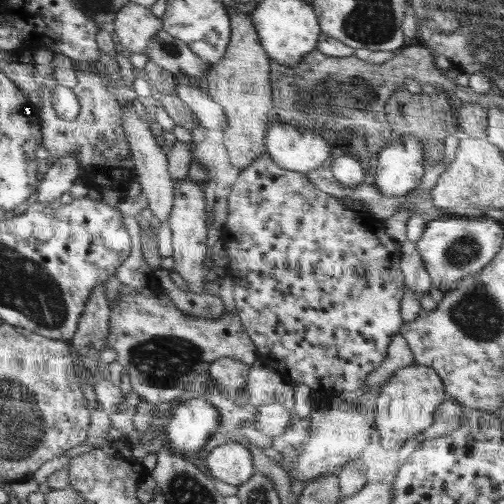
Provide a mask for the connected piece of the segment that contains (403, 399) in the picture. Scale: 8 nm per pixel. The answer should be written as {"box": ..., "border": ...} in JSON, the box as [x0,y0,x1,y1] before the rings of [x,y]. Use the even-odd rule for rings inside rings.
{"box":[375,362,445,448],"border":[[[414,362],[406,368],[396,370],[381,386],[380,394],[376,398],[375,414],[378,434],[388,446],[394,444],[396,448],[400,448],[404,440],[426,430],[434,422],[434,411],[442,404],[445,397],[445,384],[434,368]]]}

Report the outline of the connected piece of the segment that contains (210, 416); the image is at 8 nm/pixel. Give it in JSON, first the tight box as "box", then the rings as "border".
{"box":[164,396,220,454],"border":[[[200,396],[178,403],[164,433],[168,435],[167,444],[176,454],[190,454],[190,452],[194,454],[206,445],[206,441],[218,430],[218,426],[220,426],[218,410],[204,396]]]}

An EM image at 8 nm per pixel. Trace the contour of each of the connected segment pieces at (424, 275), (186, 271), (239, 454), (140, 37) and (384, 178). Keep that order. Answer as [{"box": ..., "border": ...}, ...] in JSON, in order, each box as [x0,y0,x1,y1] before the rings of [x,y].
[{"box":[401,240,432,301],"border":[[[408,240],[401,243],[402,256],[401,271],[403,274],[402,283],[408,290],[412,290],[416,298],[420,301],[422,297],[429,294],[432,288],[431,278],[420,258],[420,254],[416,252],[416,244]]]},{"box":[168,177,208,292],"border":[[[189,177],[173,184],[174,204],[168,222],[172,231],[173,254],[168,265],[171,271],[182,276],[189,291],[204,292],[204,260],[208,249],[206,247],[206,197],[197,182]]]},{"box":[206,443,256,486],"border":[[[226,443],[214,447],[206,458],[212,479],[240,486],[256,472],[250,451],[242,443]]]},{"box":[110,1,163,54],"border":[[[130,1],[119,9],[110,29],[118,34],[124,49],[146,54],[150,42],[163,31],[163,23],[149,7]]]},{"box":[373,135,427,196],"border":[[[401,135],[378,154],[373,186],[382,196],[402,196],[418,188],[427,166],[421,145],[414,135]]]}]

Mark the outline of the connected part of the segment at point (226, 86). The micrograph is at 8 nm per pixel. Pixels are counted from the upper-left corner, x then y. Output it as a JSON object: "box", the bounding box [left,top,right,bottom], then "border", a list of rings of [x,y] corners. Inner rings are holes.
{"box":[203,14,273,169],"border":[[[229,14],[231,38],[226,53],[215,66],[209,67],[203,78],[208,81],[212,101],[222,105],[226,113],[224,144],[230,163],[238,169],[246,169],[258,156],[266,154],[267,112],[273,107],[270,79],[270,59],[260,45],[260,38],[250,14]]]}

